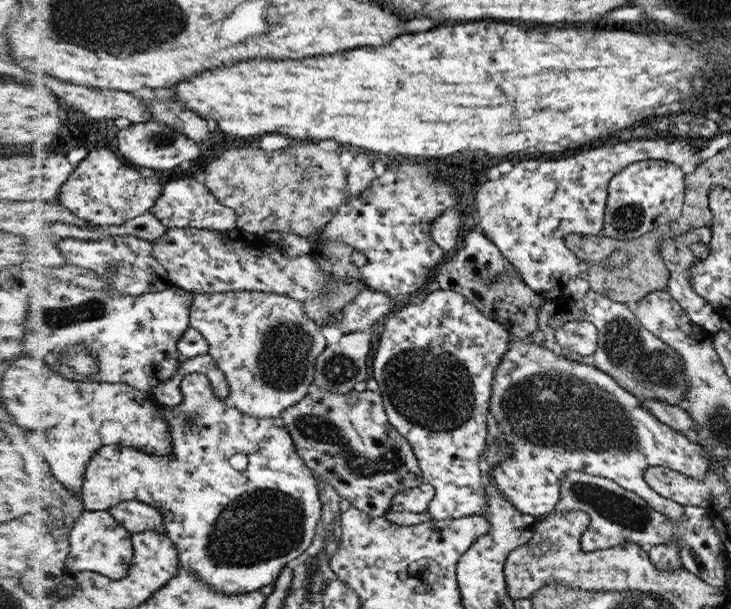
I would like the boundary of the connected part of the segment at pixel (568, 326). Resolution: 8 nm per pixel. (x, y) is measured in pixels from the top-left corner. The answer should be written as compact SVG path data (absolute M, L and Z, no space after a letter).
M570 321L561 324L555 332L558 344L582 356L594 354L599 345L599 330L592 322Z

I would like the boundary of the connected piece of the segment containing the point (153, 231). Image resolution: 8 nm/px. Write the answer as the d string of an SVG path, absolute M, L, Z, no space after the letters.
M146 212L123 225L101 226L104 234L110 236L137 236L150 242L162 239L169 228L153 213Z

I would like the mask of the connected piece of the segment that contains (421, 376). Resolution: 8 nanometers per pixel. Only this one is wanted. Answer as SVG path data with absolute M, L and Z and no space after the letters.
M435 290L426 295L426 298L420 304L404 304L396 308L396 312L384 320L384 331L379 334L377 350L374 353L373 360L373 378L379 384L379 394L385 398L385 408L389 414L390 423L401 432L412 444L414 453L416 454L420 464L424 482L430 483L436 488L436 494L428 508L428 512L434 519L456 520L472 515L483 515L486 512L488 504L488 494L485 486L482 486L482 476L480 476L481 468L478 468L478 460L486 450L486 418L488 418L488 406L490 406L490 396L492 396L491 386L492 379L496 376L496 368L500 365L501 358L508 353L509 342L512 341L510 335L512 331L506 326L502 326L496 319L490 318L488 315L478 310L477 306L465 297L455 293L454 291Z

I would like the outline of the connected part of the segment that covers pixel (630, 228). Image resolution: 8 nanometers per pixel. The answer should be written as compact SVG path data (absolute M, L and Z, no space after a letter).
M644 160L626 166L609 182L603 236L621 241L637 239L686 215L686 175L678 163L664 160Z

